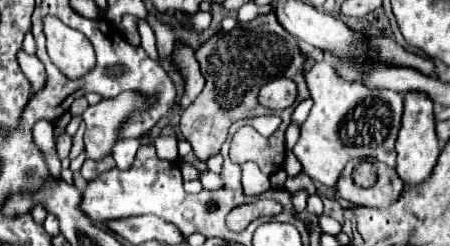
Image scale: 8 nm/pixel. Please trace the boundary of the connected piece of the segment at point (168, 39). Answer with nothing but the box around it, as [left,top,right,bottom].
[148,17,174,57]

